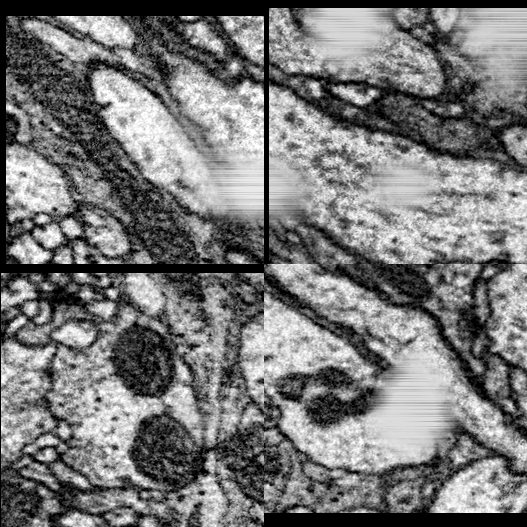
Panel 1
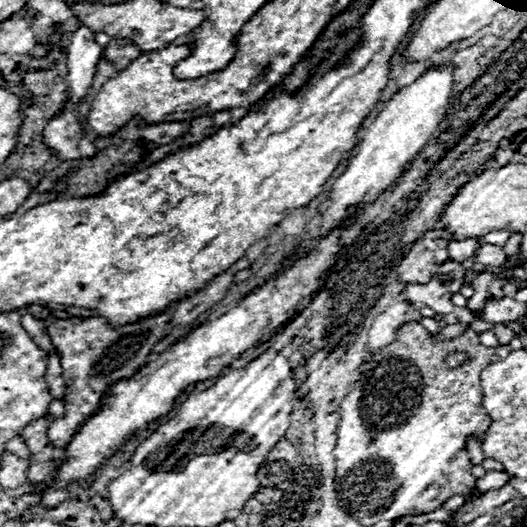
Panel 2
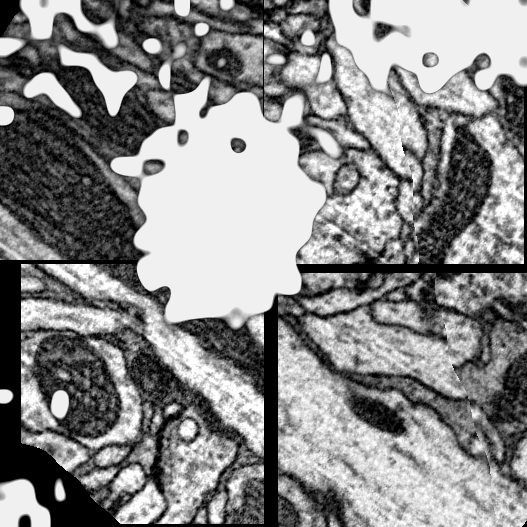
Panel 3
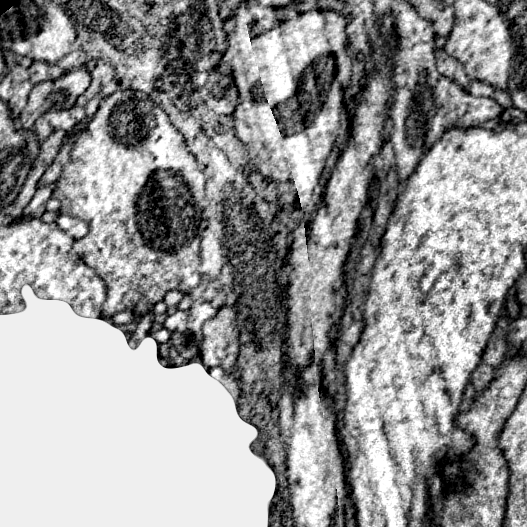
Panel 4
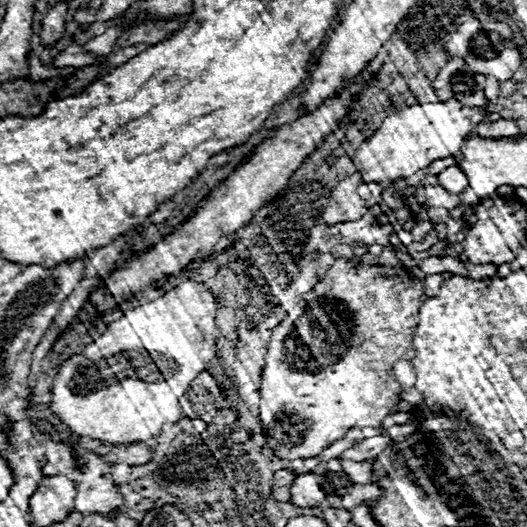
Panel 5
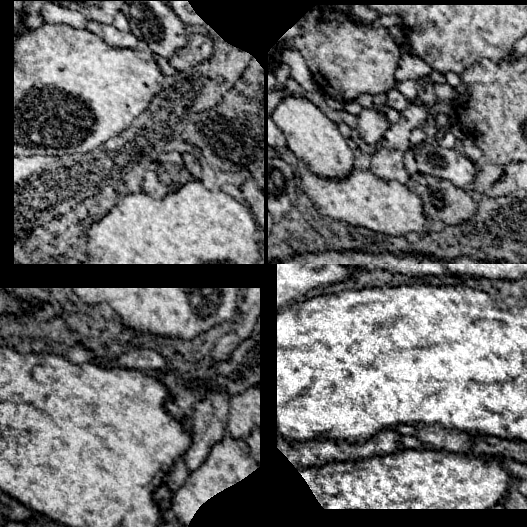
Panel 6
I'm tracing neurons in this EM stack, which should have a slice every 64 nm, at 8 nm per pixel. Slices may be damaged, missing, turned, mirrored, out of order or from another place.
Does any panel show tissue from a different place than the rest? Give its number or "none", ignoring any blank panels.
3

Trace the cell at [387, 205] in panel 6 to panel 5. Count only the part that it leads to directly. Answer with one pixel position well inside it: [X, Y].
[411, 140]

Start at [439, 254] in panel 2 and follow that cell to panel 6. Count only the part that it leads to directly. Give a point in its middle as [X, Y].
[444, 201]

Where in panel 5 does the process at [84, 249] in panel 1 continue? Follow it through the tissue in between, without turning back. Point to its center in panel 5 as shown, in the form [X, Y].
[374, 228]

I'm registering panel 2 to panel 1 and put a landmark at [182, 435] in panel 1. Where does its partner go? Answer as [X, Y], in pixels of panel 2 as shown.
[359, 466]

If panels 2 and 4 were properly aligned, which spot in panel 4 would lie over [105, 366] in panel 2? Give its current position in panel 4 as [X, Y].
[420, 113]

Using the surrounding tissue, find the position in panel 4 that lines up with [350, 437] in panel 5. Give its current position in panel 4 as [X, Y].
[80, 144]

